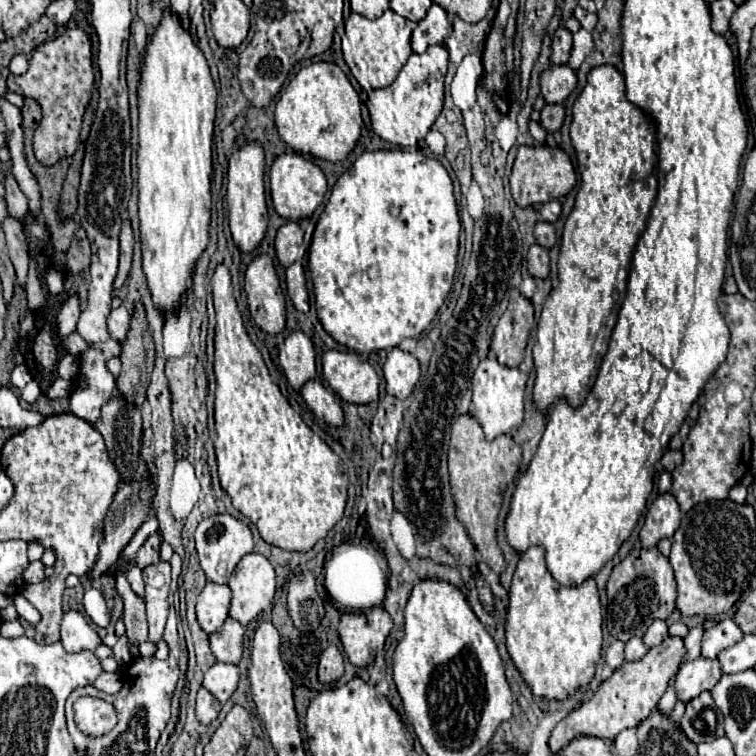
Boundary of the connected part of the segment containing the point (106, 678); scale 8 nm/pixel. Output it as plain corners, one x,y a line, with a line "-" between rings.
101,673
95,679
93,687
99,691
105,691
105,693
117,693
121,689
121,677
117,673

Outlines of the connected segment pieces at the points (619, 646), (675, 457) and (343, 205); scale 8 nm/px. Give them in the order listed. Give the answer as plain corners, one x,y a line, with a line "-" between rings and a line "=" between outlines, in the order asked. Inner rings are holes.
613,641
607,651
605,651
605,663
611,667
611,671
615,671
617,667
621,667
621,663
625,661
623,657
623,643
621,641
=
667,451
661,459
661,465
665,471
673,471
677,465
681,465
683,461
683,453
681,451
=
373,151
373,153
363,153
357,157
351,169
347,169
335,183
331,197
317,221
313,241
309,247
309,273
313,279
313,291
315,291
315,307
317,315
321,319
323,329
341,345
351,347
357,353
369,353
369,351
379,351
379,349
393,349
397,347
403,339
409,337
419,337
435,319
439,307
443,305
447,293
451,291
453,285
453,275
457,267
457,251
459,251
459,237
461,233
461,223
457,215
457,203
455,203
455,193
453,193
453,181
445,167
431,157
425,157
421,151

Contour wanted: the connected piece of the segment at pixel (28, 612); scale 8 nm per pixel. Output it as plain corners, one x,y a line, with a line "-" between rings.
17,595
15,597
15,607
17,607
19,617
23,617
25,621
29,621
31,625
35,625
39,621
39,611
23,595

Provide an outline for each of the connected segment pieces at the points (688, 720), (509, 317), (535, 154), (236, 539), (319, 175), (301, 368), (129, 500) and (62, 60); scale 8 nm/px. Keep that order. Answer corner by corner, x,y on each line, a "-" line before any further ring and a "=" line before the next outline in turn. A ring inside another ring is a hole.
703,691
699,697
691,699
685,705
685,715
681,719
681,729
687,733
687,737
693,743
703,743
703,741
713,741
723,735
723,719
721,711
717,711
717,705
713,703
713,697
709,691
-
707,711
715,713
715,727
709,727
705,721
=
517,289
509,291
509,307
501,315
493,337
491,347
501,365
519,367
525,355
525,345
529,331
533,327
533,305
=
521,145
517,159
513,163
513,171
511,171
511,193
517,201
517,205
527,207
527,205
541,205
547,203
551,199
559,199
565,197
573,185
575,185
575,171
571,165
571,159
567,157
567,153
561,147
549,147
549,145
=
219,513
219,515
203,519
195,531
195,543
197,543
197,555
199,555
201,569
205,571
207,579
213,583
227,583
233,569
241,561
241,557
253,551
253,535
251,535
249,525
235,519
229,513
=
283,153
273,161
269,173
269,187
275,211
285,219
299,221
303,217
313,215
313,211
323,203
327,193
327,179
319,165
315,165
311,159
305,159
299,153
=
291,331
279,345
279,363
293,389
315,377
315,349
303,331
=
139,477
137,481
119,487
119,491
117,491
107,515
105,515
99,557
97,557
95,565
93,565
93,569
89,571
89,579
99,579
119,559
119,553
129,543
129,539
135,535
139,525
145,521
149,509
151,509
151,479
149,477
=
73,27
65,29
59,37
41,43
31,59
25,75
9,75
7,89
35,99
43,109
43,119
35,129
33,151
41,165
55,165
61,159
67,159
75,153
79,145
79,131
83,113
91,99
93,89
93,65
91,65
91,41
85,31

